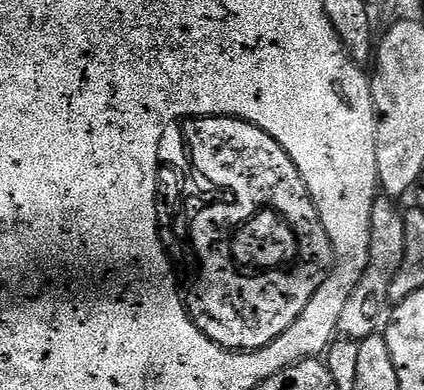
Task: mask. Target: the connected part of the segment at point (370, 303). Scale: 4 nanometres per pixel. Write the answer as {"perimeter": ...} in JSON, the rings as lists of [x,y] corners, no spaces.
{"perimeter":[[[385,195],[378,196],[373,205],[371,247],[369,248],[367,267],[363,271],[359,283],[355,283],[355,291],[351,291],[351,296],[347,298],[347,303],[343,307],[343,319],[339,319],[338,334],[343,337],[350,337],[358,343],[365,337],[378,332],[379,326],[391,305],[389,288],[403,263],[403,255],[407,247],[405,218],[402,210],[400,208],[397,210],[393,205],[396,204]]]}

